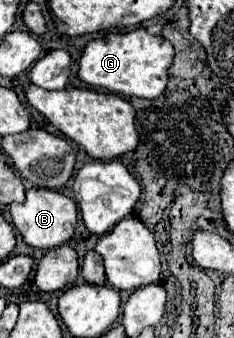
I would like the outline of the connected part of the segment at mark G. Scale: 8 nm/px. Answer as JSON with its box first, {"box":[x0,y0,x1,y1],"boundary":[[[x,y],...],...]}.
{"box":[78,27,174,99],"boundary":[[[142,27],[126,33],[108,33],[86,43],[78,63],[78,77],[92,87],[102,87],[126,97],[156,99],[166,89],[168,67],[172,59],[174,47],[170,41],[160,35],[150,35]]]}

